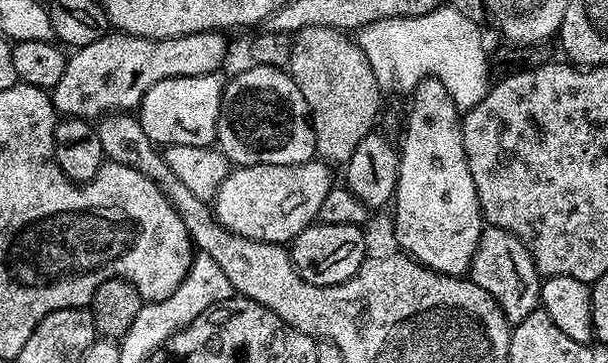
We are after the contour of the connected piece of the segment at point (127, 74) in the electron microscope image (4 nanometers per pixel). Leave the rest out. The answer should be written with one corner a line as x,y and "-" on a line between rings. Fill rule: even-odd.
198,31
172,39
108,33
68,58
61,81
50,92
51,100
60,116
73,119
95,121
108,113
134,112
157,81
216,74
227,59
227,38
221,31

